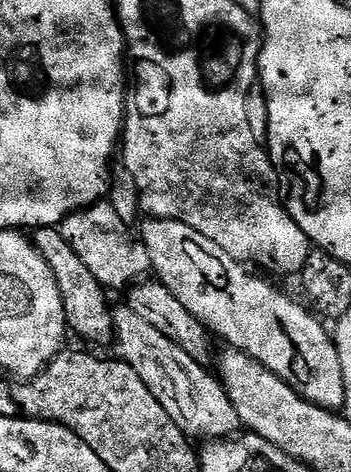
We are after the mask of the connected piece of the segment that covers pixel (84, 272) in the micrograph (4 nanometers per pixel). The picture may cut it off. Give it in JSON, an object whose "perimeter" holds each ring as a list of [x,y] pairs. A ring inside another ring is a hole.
{"perimeter":[[[61,227],[36,228],[33,229],[32,239],[34,244],[40,250],[40,254],[52,270],[56,282],[60,286],[64,310],[66,311],[66,322],[71,333],[83,336],[86,340],[91,340],[94,344],[106,344],[115,339],[114,332],[114,314],[111,311],[112,304],[106,301],[108,296],[107,289],[103,288],[102,283],[84,266],[84,262],[64,242],[64,234]]]}

